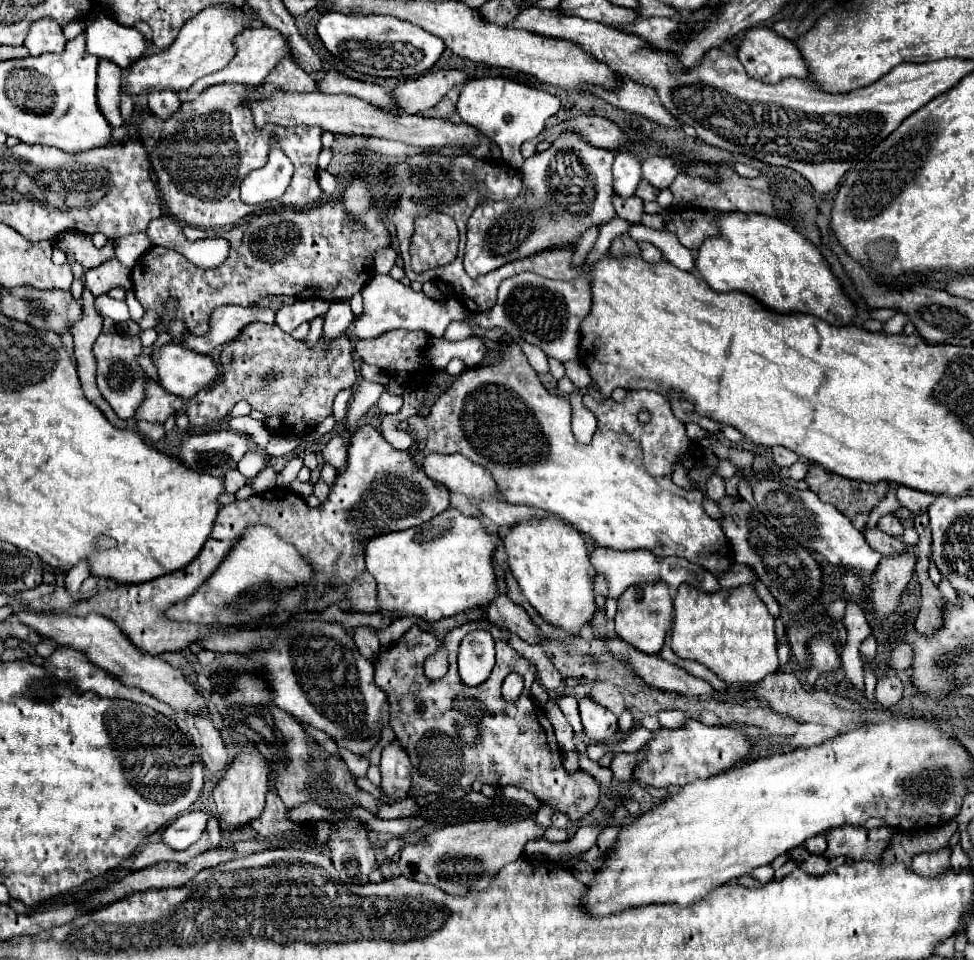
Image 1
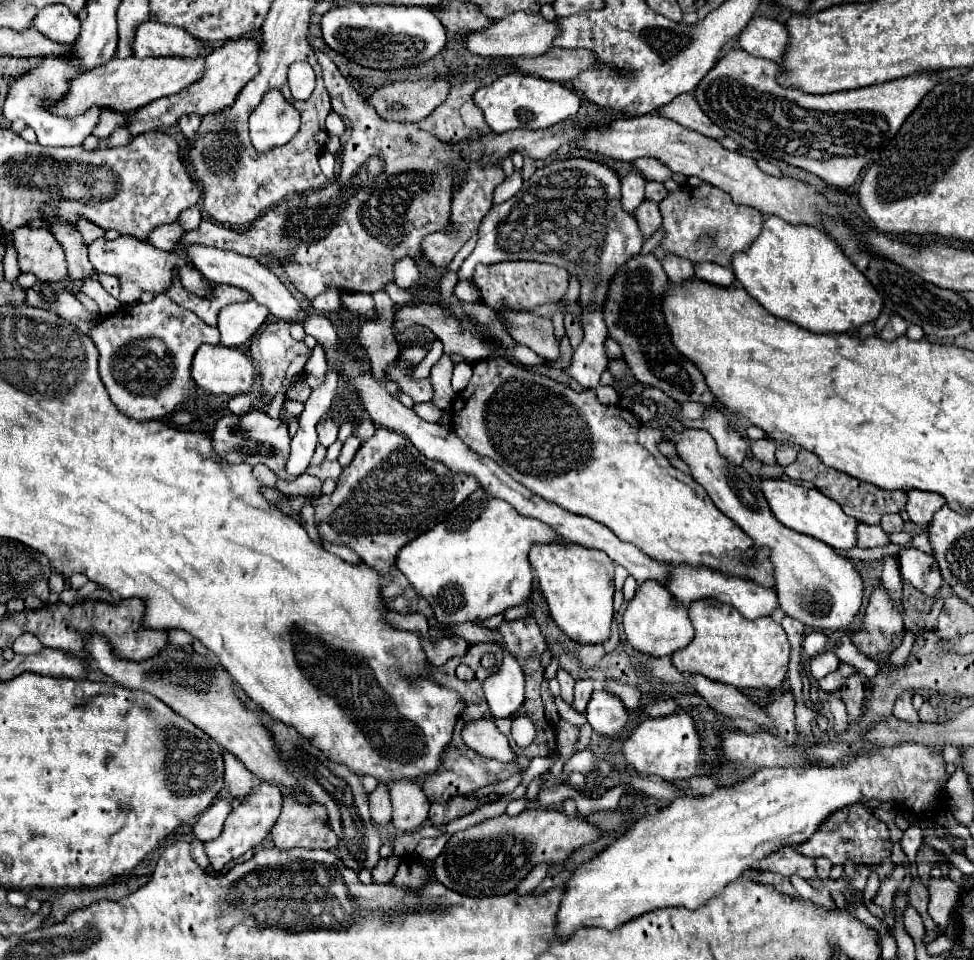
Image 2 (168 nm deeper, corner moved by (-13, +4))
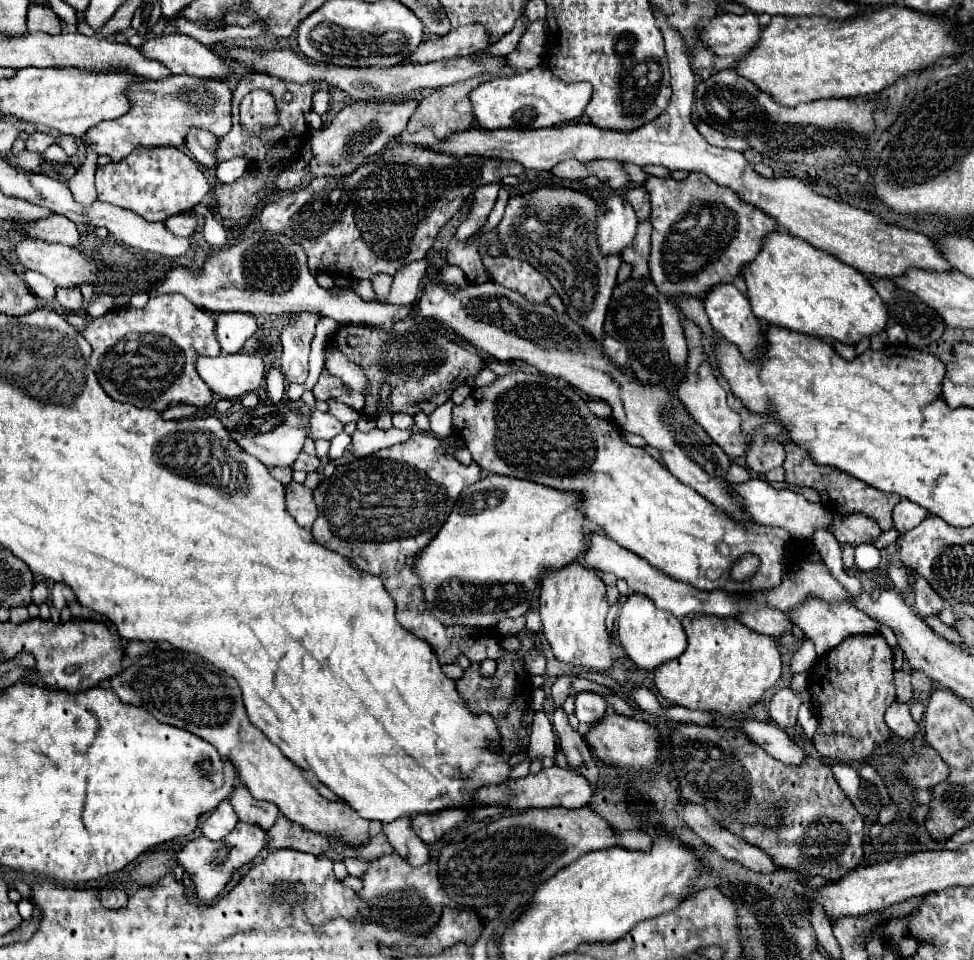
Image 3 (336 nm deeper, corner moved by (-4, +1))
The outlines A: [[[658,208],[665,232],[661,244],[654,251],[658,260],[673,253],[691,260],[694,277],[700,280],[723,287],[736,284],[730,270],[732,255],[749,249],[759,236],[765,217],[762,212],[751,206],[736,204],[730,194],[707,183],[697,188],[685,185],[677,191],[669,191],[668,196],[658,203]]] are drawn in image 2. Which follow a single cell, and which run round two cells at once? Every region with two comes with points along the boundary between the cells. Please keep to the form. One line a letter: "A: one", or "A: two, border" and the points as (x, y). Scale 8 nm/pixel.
A: two, border (693, 264), (699, 260), (707, 260), (729, 267)

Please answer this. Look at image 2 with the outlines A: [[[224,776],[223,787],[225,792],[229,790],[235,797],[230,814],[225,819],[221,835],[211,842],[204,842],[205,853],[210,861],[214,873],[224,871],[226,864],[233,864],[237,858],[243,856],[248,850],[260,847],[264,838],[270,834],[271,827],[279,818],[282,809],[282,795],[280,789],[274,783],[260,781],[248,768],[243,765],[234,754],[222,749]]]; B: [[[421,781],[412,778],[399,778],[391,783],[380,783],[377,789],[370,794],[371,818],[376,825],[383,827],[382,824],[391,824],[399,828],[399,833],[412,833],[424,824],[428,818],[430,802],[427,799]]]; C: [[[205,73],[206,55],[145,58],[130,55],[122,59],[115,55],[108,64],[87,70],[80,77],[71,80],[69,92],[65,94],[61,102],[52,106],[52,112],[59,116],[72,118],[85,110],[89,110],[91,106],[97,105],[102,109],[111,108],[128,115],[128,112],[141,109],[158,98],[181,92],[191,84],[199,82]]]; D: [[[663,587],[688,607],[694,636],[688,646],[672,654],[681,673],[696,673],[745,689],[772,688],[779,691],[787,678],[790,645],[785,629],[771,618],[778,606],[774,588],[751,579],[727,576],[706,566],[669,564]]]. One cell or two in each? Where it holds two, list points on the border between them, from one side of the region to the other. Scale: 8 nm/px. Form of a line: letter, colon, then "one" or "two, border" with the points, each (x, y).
A: two, border (260, 781), (246, 796), (243, 796), (236, 802)
B: two, border (389, 784), (391, 804), (391, 823)
C: one
D: two, border (688, 606), (695, 599), (713, 598), (730, 603), (746, 617), (769, 616)

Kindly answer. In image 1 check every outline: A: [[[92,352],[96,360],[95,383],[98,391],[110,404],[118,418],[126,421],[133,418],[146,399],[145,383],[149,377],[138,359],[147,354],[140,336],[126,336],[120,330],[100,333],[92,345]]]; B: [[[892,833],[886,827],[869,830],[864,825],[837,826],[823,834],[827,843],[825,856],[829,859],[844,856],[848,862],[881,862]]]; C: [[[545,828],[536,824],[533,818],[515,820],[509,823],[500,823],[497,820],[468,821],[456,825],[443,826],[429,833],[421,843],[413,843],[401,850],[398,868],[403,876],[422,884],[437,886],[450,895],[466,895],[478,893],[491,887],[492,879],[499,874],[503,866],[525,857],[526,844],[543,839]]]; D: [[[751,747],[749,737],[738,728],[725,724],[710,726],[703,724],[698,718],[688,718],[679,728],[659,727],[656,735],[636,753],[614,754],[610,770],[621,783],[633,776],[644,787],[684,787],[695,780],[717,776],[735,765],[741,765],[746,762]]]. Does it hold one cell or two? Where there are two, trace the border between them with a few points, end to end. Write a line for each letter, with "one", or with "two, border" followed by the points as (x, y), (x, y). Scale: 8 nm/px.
A: one
B: one
C: one
D: two, border (645, 747), (644, 755), (633, 766), (633, 775)

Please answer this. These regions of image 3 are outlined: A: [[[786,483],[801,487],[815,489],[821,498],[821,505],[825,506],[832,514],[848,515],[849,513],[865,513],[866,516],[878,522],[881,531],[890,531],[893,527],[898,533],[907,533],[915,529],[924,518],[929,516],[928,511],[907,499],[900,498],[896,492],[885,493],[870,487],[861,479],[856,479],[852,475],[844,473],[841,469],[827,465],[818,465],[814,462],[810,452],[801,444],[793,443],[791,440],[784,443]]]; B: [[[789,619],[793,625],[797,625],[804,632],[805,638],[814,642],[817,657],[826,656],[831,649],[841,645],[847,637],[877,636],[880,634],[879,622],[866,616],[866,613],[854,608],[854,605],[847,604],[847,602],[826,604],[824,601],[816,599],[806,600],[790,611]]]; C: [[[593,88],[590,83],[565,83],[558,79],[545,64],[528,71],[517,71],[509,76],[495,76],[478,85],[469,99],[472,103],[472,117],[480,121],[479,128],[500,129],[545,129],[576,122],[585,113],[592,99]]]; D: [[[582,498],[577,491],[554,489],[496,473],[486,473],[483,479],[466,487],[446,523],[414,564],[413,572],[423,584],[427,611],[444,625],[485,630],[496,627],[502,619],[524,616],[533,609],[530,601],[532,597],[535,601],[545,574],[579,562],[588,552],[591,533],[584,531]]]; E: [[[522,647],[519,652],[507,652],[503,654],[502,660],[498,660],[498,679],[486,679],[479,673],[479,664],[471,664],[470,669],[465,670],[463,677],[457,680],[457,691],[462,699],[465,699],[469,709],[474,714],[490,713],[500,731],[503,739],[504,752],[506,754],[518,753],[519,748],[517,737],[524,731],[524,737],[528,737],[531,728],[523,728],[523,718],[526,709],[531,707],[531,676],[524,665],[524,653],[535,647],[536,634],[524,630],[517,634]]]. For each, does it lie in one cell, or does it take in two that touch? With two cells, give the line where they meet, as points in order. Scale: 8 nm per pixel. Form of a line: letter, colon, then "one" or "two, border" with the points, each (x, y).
A: two, border (901, 498), (891, 511), (893, 526)
B: one
C: one
D: one
E: one

